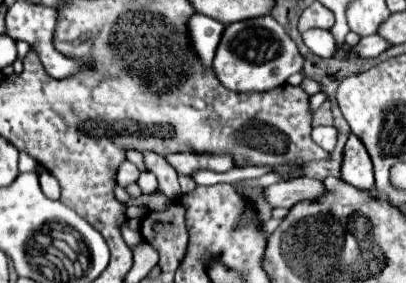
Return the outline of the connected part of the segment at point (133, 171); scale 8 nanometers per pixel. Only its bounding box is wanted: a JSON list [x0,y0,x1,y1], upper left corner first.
[117,161,139,187]

